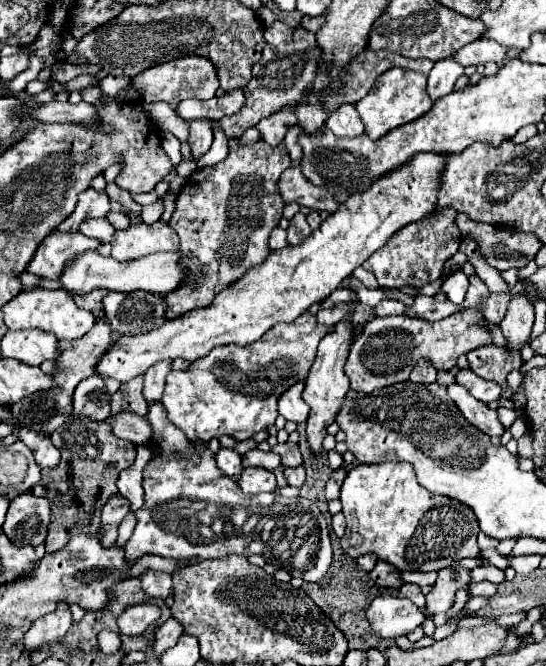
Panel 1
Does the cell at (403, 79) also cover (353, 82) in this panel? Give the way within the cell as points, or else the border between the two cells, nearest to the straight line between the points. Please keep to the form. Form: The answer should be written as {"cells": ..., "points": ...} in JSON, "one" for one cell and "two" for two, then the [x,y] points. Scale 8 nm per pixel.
{"cells":"two","points":[[355,104],[370,92],[377,78],[382,76],[382,73],[389,72],[390,69],[409,69],[427,76]]}

